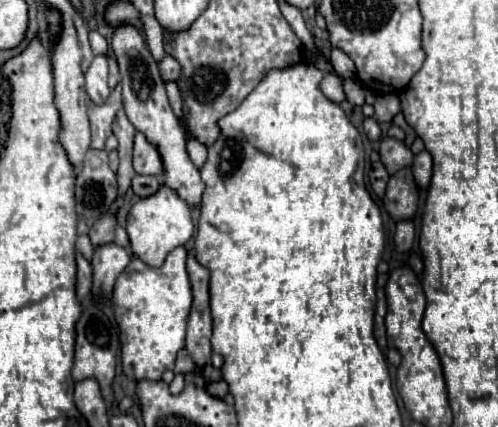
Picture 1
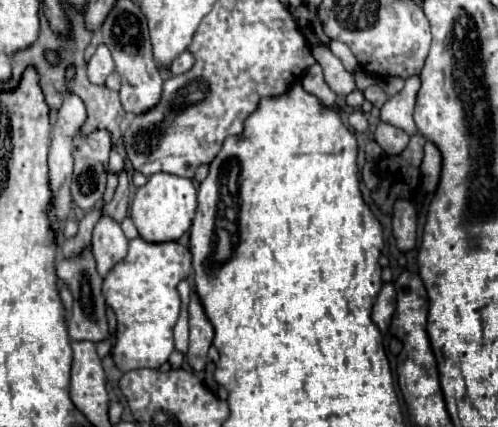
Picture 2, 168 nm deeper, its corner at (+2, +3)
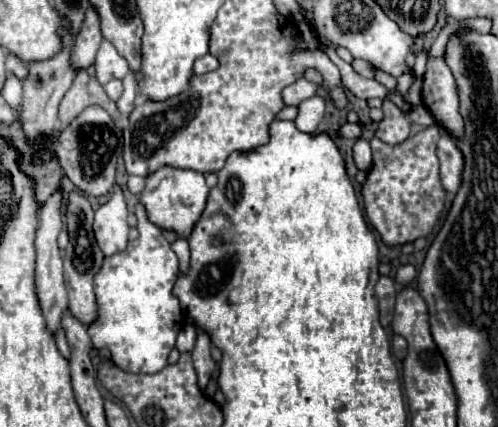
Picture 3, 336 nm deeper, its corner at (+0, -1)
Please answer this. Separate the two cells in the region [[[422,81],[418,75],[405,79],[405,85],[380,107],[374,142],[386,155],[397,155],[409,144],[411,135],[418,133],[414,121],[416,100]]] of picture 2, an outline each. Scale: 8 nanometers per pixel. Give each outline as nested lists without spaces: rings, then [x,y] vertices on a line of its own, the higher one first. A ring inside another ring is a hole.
[[[418,75],[405,79],[405,85],[395,96],[387,99],[380,107],[380,118],[378,120],[401,128],[409,135],[418,133],[414,121],[416,100],[421,88],[422,81]]]
[[[377,120],[376,123],[379,126],[377,126],[375,136],[372,136],[372,139],[385,151],[386,155],[397,155],[409,144],[411,135],[401,128],[380,120]]]

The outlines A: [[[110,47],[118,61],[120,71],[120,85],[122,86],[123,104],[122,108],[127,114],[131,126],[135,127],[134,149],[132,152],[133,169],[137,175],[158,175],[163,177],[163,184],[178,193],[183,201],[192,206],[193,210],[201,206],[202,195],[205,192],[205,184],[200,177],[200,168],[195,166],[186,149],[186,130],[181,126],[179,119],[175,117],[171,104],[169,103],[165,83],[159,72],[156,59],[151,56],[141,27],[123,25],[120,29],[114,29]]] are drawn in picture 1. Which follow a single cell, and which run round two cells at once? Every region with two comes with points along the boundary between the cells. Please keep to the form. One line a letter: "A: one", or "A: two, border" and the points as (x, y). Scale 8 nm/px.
A: two, border (136, 132), (138, 131), (155, 148), (162, 166), (163, 176)

